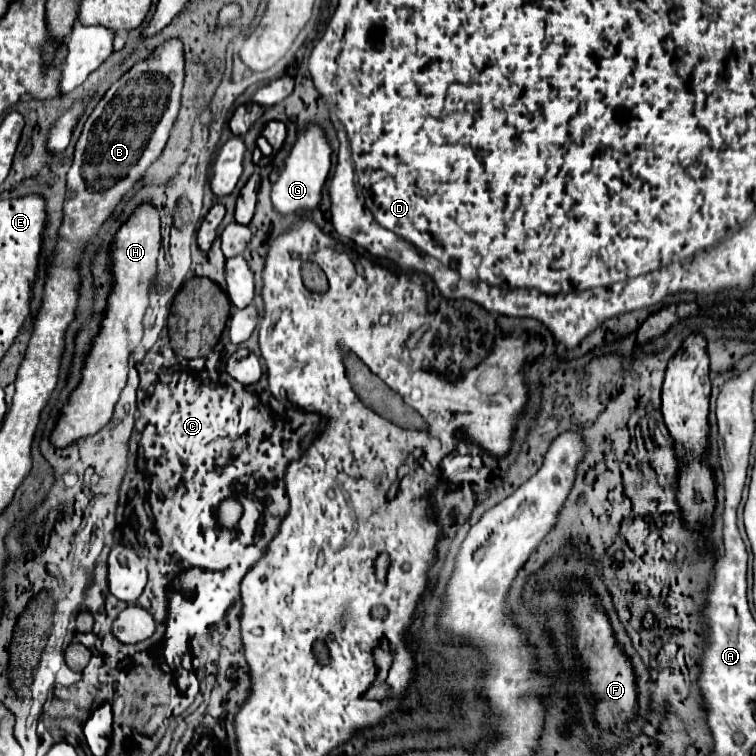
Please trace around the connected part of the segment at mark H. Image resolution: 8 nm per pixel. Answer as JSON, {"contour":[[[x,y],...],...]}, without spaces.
{"contour":[[[141,204],[129,220],[121,226],[113,242],[113,276],[115,286],[109,296],[107,312],[99,336],[93,342],[93,350],[83,368],[83,380],[77,390],[71,394],[69,404],[63,408],[63,414],[53,430],[51,442],[59,448],[87,438],[103,428],[113,414],[113,408],[119,400],[121,390],[127,382],[127,362],[135,346],[143,338],[143,316],[149,306],[151,282],[157,274],[157,254],[161,248],[159,236],[159,214],[151,204]]]}

